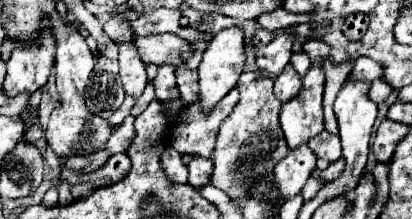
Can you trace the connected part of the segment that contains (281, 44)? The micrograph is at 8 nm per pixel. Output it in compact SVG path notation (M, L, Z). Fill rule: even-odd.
M284 31L276 33L276 37L264 49L258 51L258 55L256 55L256 67L260 71L270 73L270 75L282 73L282 69L290 61L292 43L294 43L294 37L290 33L284 33Z

